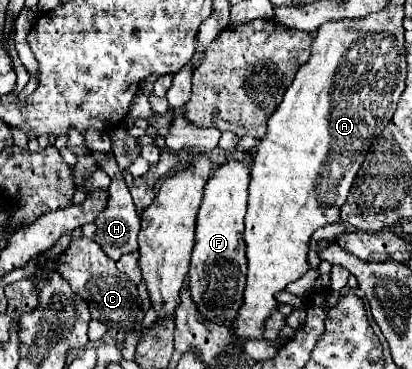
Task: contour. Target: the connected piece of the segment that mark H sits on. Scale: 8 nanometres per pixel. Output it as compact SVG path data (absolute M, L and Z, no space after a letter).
M106 156L106 164L102 164L102 170L112 178L110 186L108 186L108 206L98 214L96 218L96 234L94 234L94 242L98 242L102 246L102 250L112 258L112 260L120 260L120 256L124 254L130 254L130 252L136 252L138 250L138 232L140 232L140 218L136 214L136 208L134 208L134 202L132 202L132 196L128 192L128 186L124 182L124 176L122 176L122 170L118 168L116 160L108 158Z

